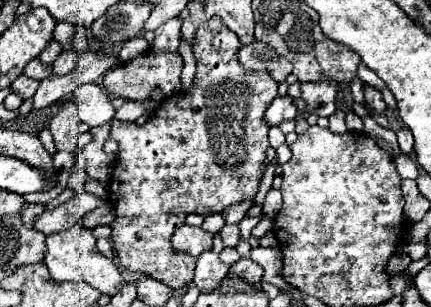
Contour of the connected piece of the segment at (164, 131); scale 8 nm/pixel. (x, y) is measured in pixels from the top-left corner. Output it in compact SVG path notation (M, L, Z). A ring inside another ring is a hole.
M210 18L208 22L200 24L196 34L194 34L194 42L192 42L192 54L196 58L196 74L194 74L194 88L192 88L192 102L184 114L184 110L180 110L182 114L174 112L172 108L168 108L166 116L170 122L146 122L142 126L138 124L132 124L132 122L118 122L118 120L112 120L112 132L110 136L118 142L120 146L120 152L118 152L118 158L116 158L116 164L114 164L114 172L112 172L112 178L110 180L110 200L112 204L116 206L116 220L110 224L112 228L112 242L114 242L114 250L118 254L118 260L120 264L130 270L130 272L140 272L140 274L146 274L150 278L156 278L160 282L164 282L166 286L172 286L172 290L180 290L184 286L188 286L188 282L192 280L194 276L194 266L196 266L196 258L192 258L190 254L184 254L184 252L174 252L172 246L170 246L170 236L174 234L174 226L182 226L186 216L190 212L200 212L200 214L218 214L222 212L224 208L228 208L230 204L236 204L236 202L242 202L242 200L252 200L254 194L258 192L260 188L260 180L262 180L262 170L264 170L264 160L266 160L266 150L268 150L268 124L264 122L264 110L270 106L270 102L278 96L278 84L276 80L270 76L270 74L264 74L262 70L260 72L250 72L250 70L244 70L236 58L238 50L242 48L240 40L236 38L236 34L232 30L228 30L228 26L224 26L224 22L220 22L220 18Z

